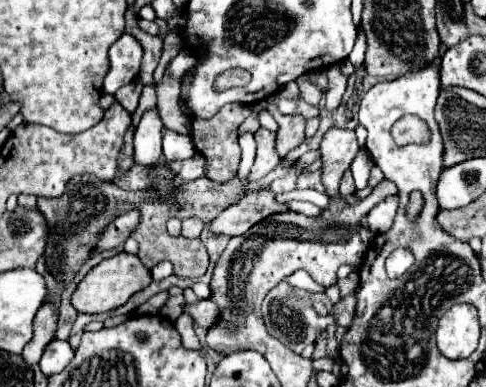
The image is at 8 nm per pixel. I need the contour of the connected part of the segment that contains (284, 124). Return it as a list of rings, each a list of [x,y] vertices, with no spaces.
[[[270,96],[270,108],[268,112],[276,118],[276,122],[280,124],[278,130],[278,140],[276,140],[276,150],[280,154],[280,158],[284,158],[292,148],[298,148],[304,142],[304,118],[302,116],[284,116],[276,110],[274,106],[274,98]]]

